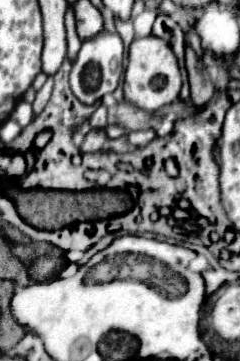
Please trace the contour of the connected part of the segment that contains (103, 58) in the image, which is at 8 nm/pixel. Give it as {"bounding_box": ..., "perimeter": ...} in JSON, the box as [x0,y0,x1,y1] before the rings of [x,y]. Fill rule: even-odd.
{"bounding_box":[71,31,123,103],"perimeter":[[[101,31],[95,37],[81,43],[77,59],[73,61],[71,69],[71,91],[77,95],[81,103],[97,103],[105,93],[113,93],[123,73],[123,41],[119,33]]]}

